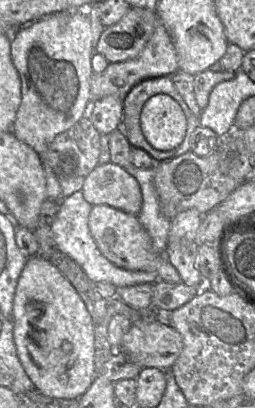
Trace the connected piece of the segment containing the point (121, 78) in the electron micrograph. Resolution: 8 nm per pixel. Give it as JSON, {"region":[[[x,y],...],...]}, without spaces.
{"region":[[[157,17],[153,35],[138,57],[121,62],[104,62],[100,71],[94,71],[90,79],[91,102],[106,96],[124,99],[133,86],[144,79],[167,76],[178,69],[177,54],[164,24]]]}

